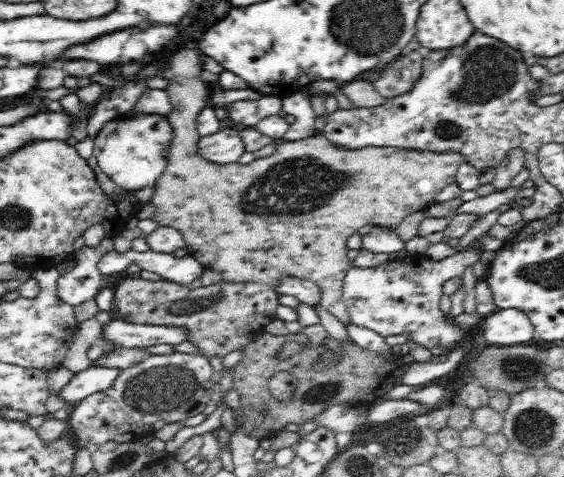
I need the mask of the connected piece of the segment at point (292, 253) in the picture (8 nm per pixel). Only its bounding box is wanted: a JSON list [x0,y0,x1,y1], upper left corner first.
[148,49,465,324]

